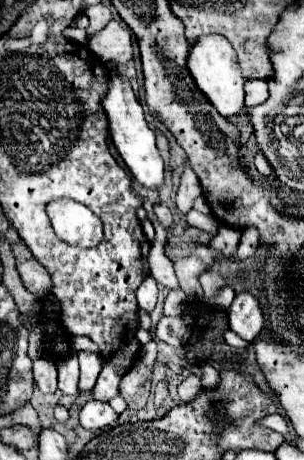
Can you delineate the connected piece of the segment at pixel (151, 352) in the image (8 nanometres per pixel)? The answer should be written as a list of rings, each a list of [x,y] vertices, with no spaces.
[[[148,343],[144,347],[142,357],[138,359],[138,363],[122,377],[120,383],[120,397],[128,403],[130,409],[138,411],[146,405],[148,397],[150,397],[150,387],[152,387],[152,367],[156,361],[156,345]]]

